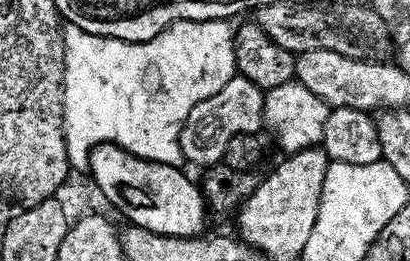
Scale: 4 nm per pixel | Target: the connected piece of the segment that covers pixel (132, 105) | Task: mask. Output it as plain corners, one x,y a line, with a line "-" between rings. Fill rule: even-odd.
181,19
179,23
174,23
170,27
165,27
156,37
152,37
143,43
125,43
119,39
109,39
103,35
93,35
84,33
76,25
66,23
62,29
64,37
64,141
68,145
68,161
75,172
85,172
90,166
90,150
101,143
114,143
117,147
122,147
128,153
132,153
141,159
147,159
153,163
163,163
164,165
179,166
183,162
182,150
180,149
180,133
188,113
192,113
194,106
208,97
212,93
220,93
224,85
236,73
234,66
234,33
235,28
229,27
229,22
221,19

